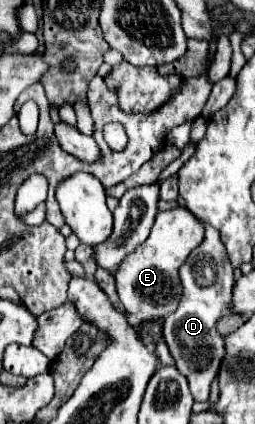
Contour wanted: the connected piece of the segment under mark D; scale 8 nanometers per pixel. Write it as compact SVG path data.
M204 225L204 231L204 243L192 251L190 259L182 265L180 271L184 285L182 303L178 305L178 311L164 321L162 327L162 335L174 357L176 369L188 379L196 401L208 401L210 385L216 381L222 359L226 357L224 337L216 331L216 323L226 311L230 311L234 289L234 269L226 259L226 249L220 243L218 231L214 231L210 225Z

